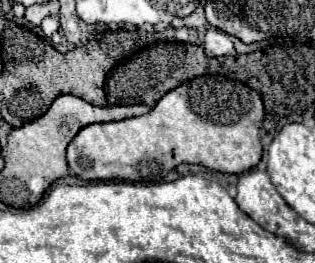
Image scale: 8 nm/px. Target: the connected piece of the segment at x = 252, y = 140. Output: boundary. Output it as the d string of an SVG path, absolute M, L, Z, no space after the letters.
M203 75L169 91L169 95L163 95L147 115L83 127L67 147L67 163L71 173L81 177L83 181L121 179L155 183L181 163L197 163L207 169L239 175L257 167L261 159L259 125L263 121L263 115L265 109L257 91L253 91L245 83L231 81L221 75Z

